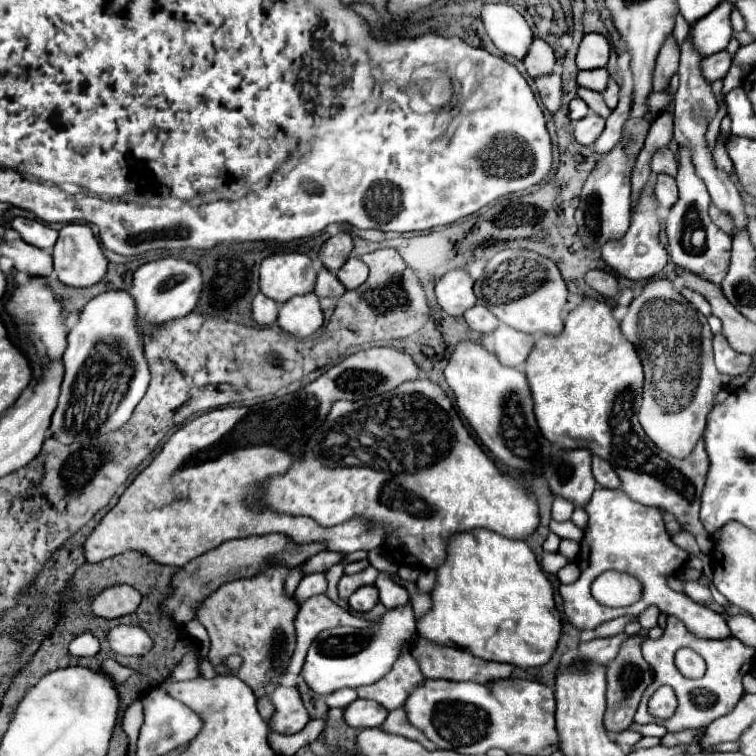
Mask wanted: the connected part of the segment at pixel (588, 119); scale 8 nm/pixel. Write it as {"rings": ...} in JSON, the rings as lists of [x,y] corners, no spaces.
{"rings":[[[588,113],[584,119],[580,119],[580,121],[576,123],[574,135],[576,135],[576,139],[578,139],[582,145],[592,145],[592,143],[600,137],[604,125],[606,125],[606,121],[604,121],[600,115]]]}

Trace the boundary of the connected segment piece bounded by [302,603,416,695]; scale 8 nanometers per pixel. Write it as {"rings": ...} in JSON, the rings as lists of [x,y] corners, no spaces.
{"rings":[[[410,603],[398,609],[386,611],[384,617],[378,619],[378,627],[354,629],[354,627],[334,627],[322,631],[312,645],[308,647],[302,677],[306,685],[318,695],[330,695],[342,687],[362,687],[372,685],[380,677],[390,671],[402,645],[412,645],[416,639],[416,621],[410,609]]]}

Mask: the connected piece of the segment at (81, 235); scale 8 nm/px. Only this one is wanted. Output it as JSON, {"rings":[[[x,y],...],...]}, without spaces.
{"rings":[[[68,223],[60,229],[60,237],[52,249],[52,259],[54,259],[54,271],[58,279],[70,287],[96,285],[106,275],[108,269],[108,259],[104,257],[100,243],[96,241],[92,229],[84,223]]]}

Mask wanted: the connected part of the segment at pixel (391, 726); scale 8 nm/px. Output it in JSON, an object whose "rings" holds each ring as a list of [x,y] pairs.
{"rings":[[[398,707],[398,709],[390,711],[388,717],[386,717],[386,721],[380,725],[380,729],[388,731],[388,733],[404,735],[404,737],[408,737],[408,739],[412,739],[412,741],[418,741],[418,743],[422,743],[426,749],[430,749],[430,747],[436,749],[436,747],[430,743],[430,739],[424,737],[424,733],[418,731],[418,729],[408,721],[404,707]]]}

